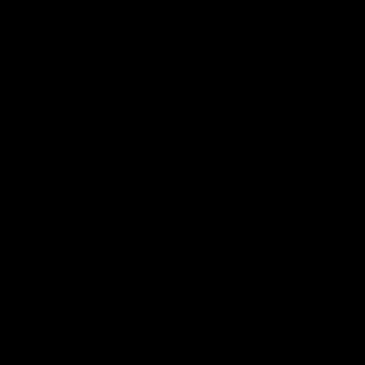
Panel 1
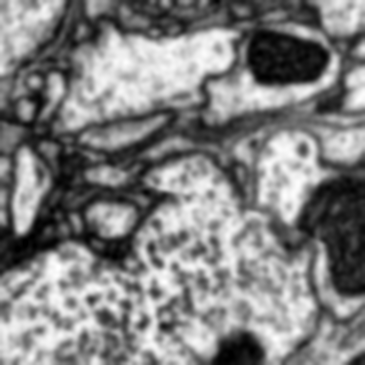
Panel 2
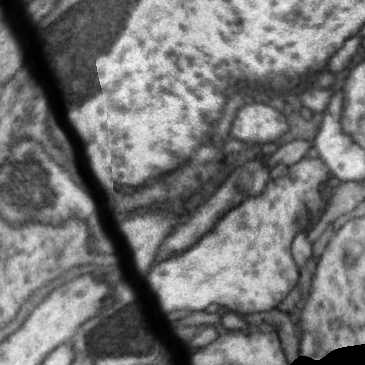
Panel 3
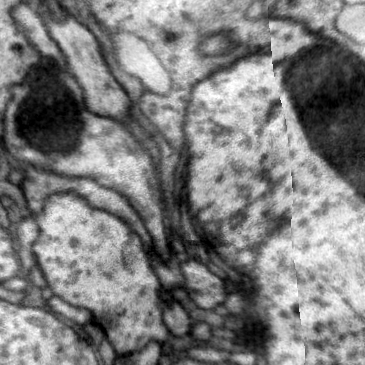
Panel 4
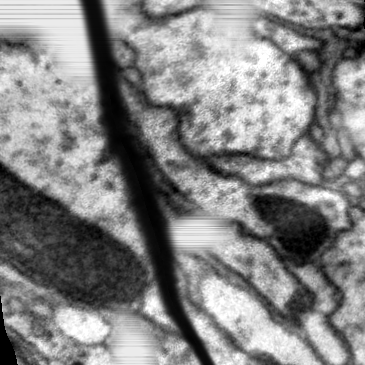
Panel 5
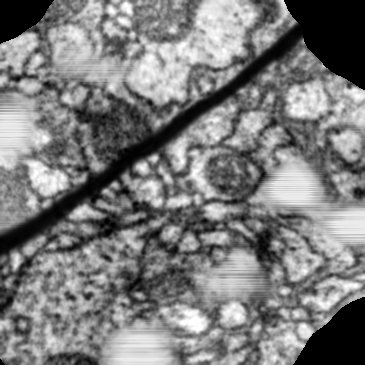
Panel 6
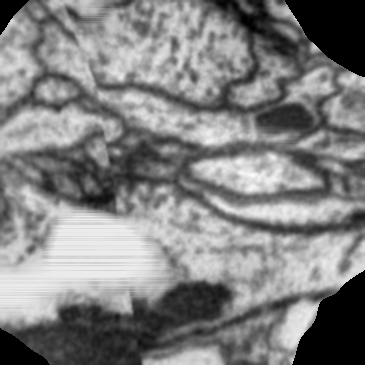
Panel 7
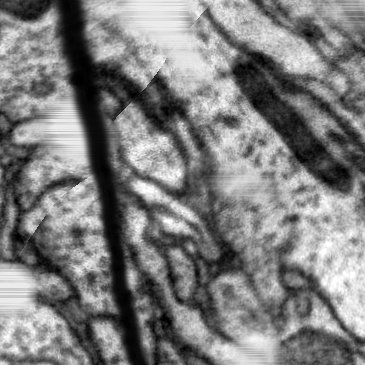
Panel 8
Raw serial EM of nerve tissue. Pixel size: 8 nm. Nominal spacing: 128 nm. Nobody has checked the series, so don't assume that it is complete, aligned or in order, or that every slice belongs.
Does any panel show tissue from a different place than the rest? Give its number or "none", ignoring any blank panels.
6

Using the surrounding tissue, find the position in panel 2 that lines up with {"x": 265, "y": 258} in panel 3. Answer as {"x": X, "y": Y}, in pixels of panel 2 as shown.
{"x": 94, "y": 65}

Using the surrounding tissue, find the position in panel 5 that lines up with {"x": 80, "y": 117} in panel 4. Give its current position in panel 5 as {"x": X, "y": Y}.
{"x": 280, "y": 245}

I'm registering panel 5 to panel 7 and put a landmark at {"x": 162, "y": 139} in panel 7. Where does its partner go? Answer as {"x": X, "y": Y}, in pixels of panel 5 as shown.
{"x": 159, "y": 159}

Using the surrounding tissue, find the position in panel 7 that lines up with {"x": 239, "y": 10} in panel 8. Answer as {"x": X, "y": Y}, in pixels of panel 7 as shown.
{"x": 266, "y": 334}

